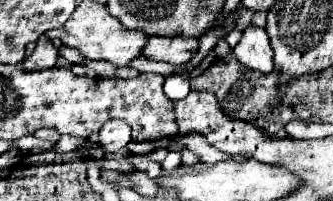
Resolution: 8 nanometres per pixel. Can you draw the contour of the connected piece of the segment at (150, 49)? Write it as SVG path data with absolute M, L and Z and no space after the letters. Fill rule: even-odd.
M149 37L145 45L145 57L153 61L167 61L171 65L187 63L197 53L197 39L161 39Z

